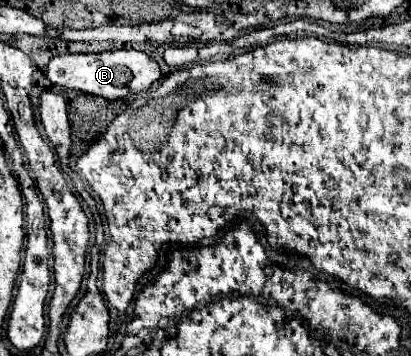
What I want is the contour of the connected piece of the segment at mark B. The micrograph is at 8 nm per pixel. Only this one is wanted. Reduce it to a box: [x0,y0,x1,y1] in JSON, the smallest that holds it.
[47,50,161,100]

